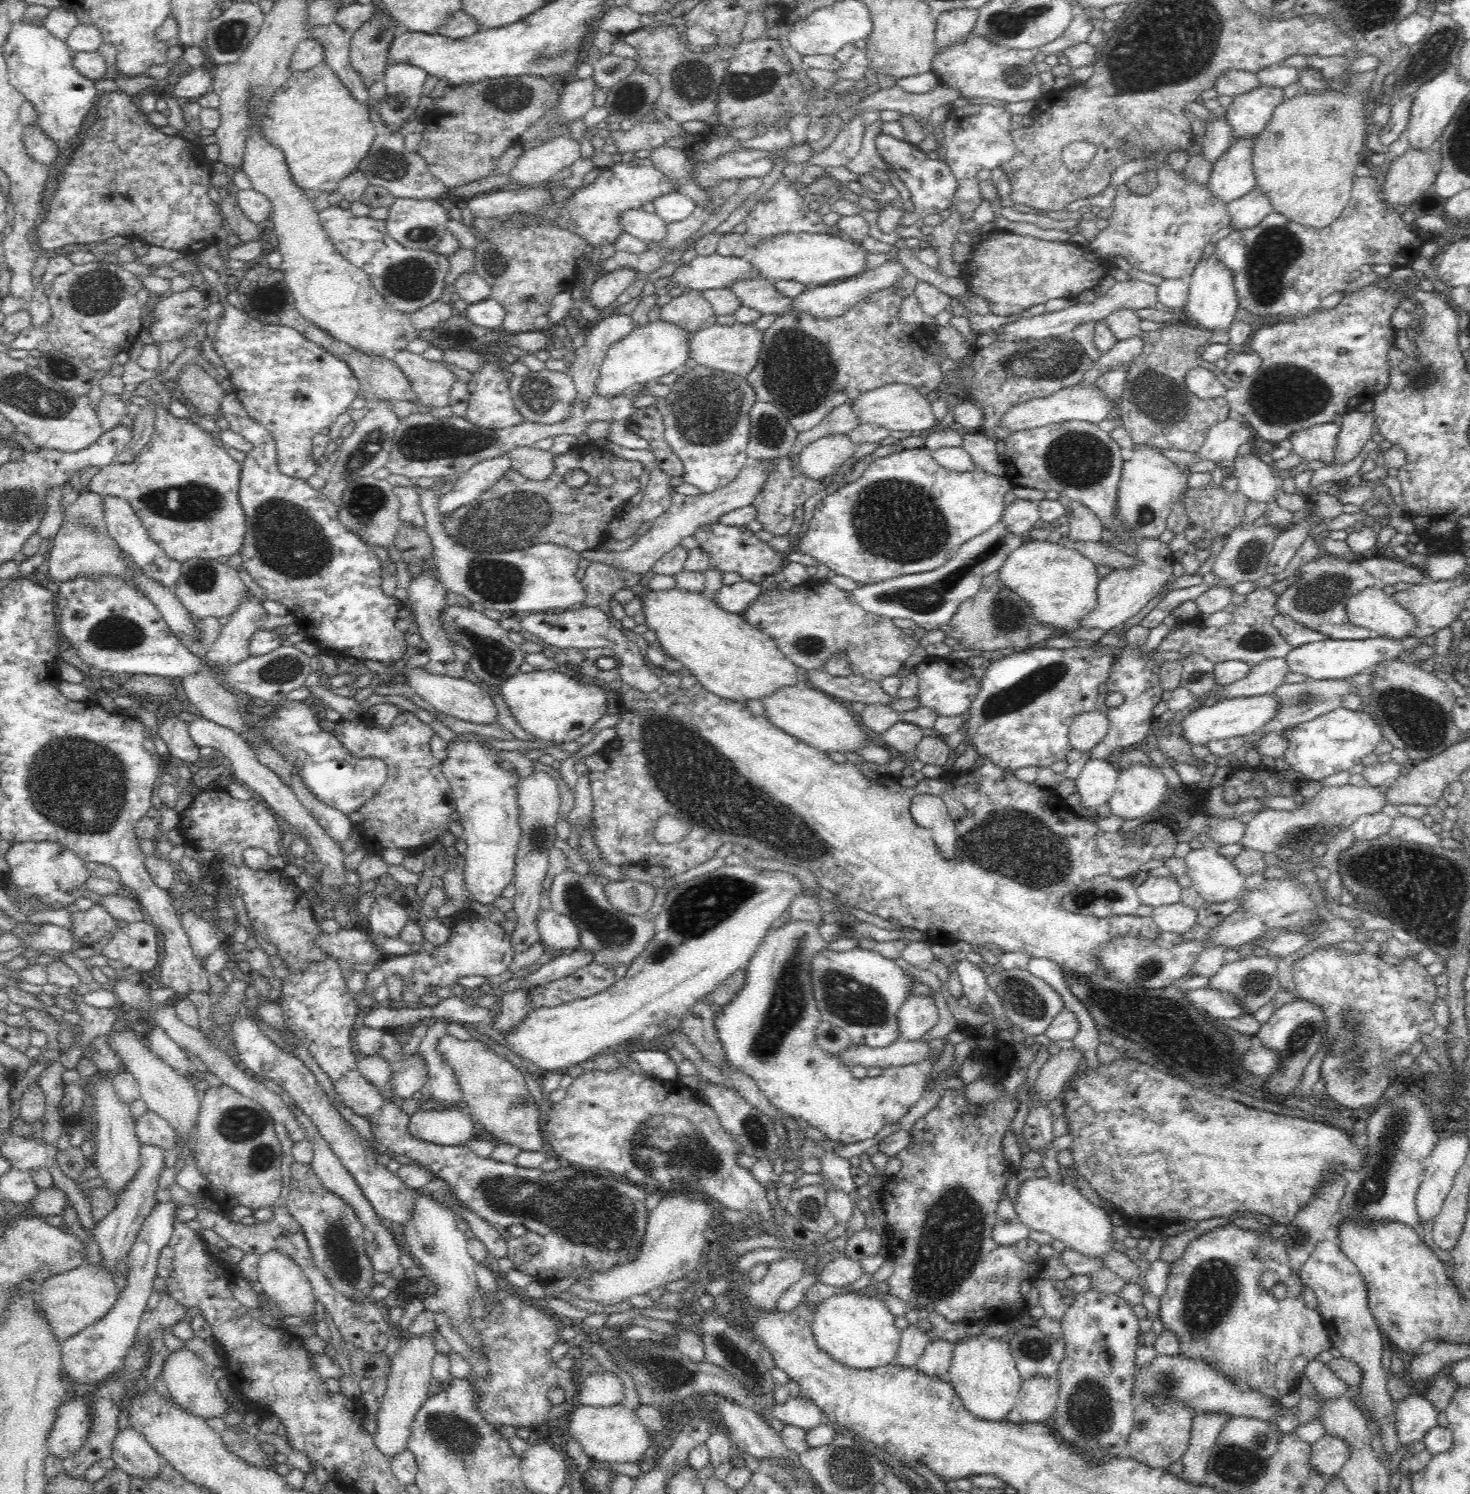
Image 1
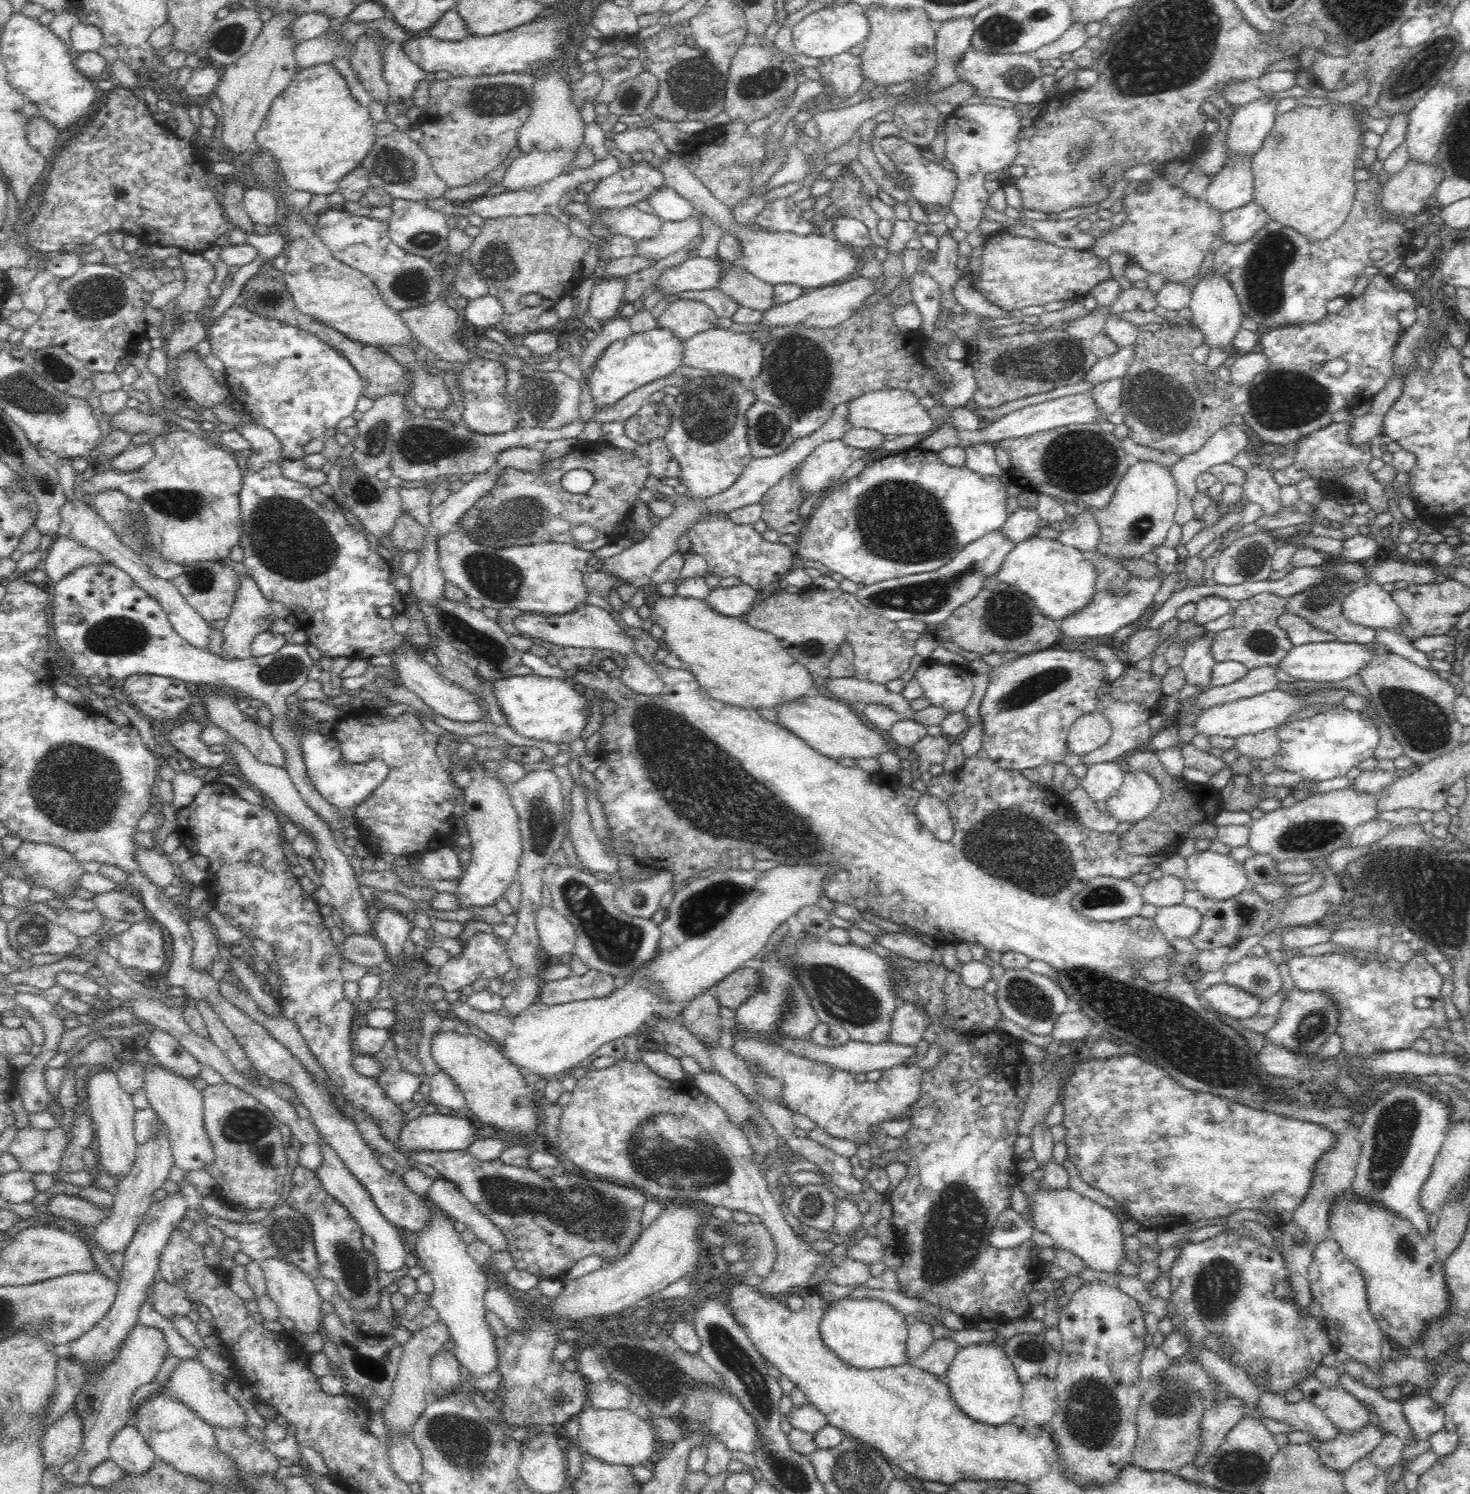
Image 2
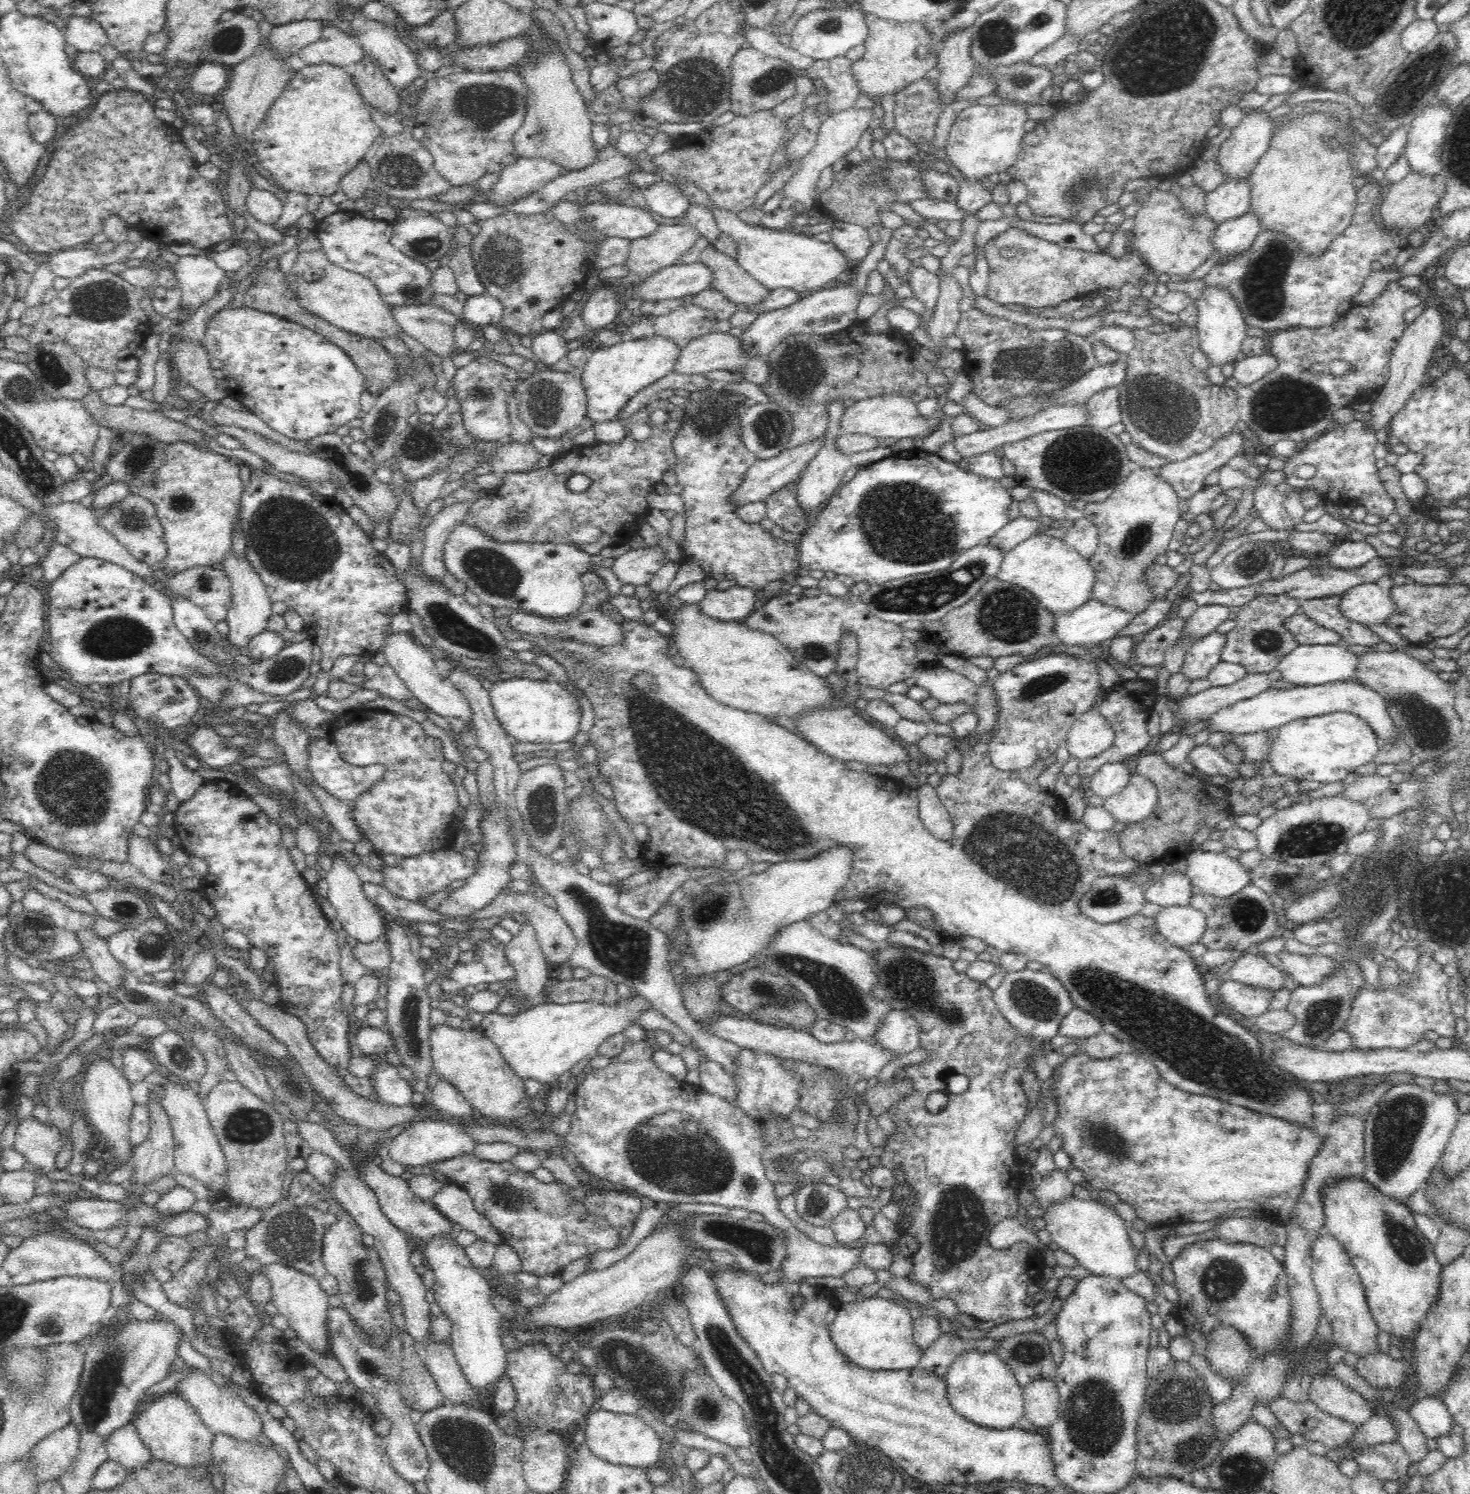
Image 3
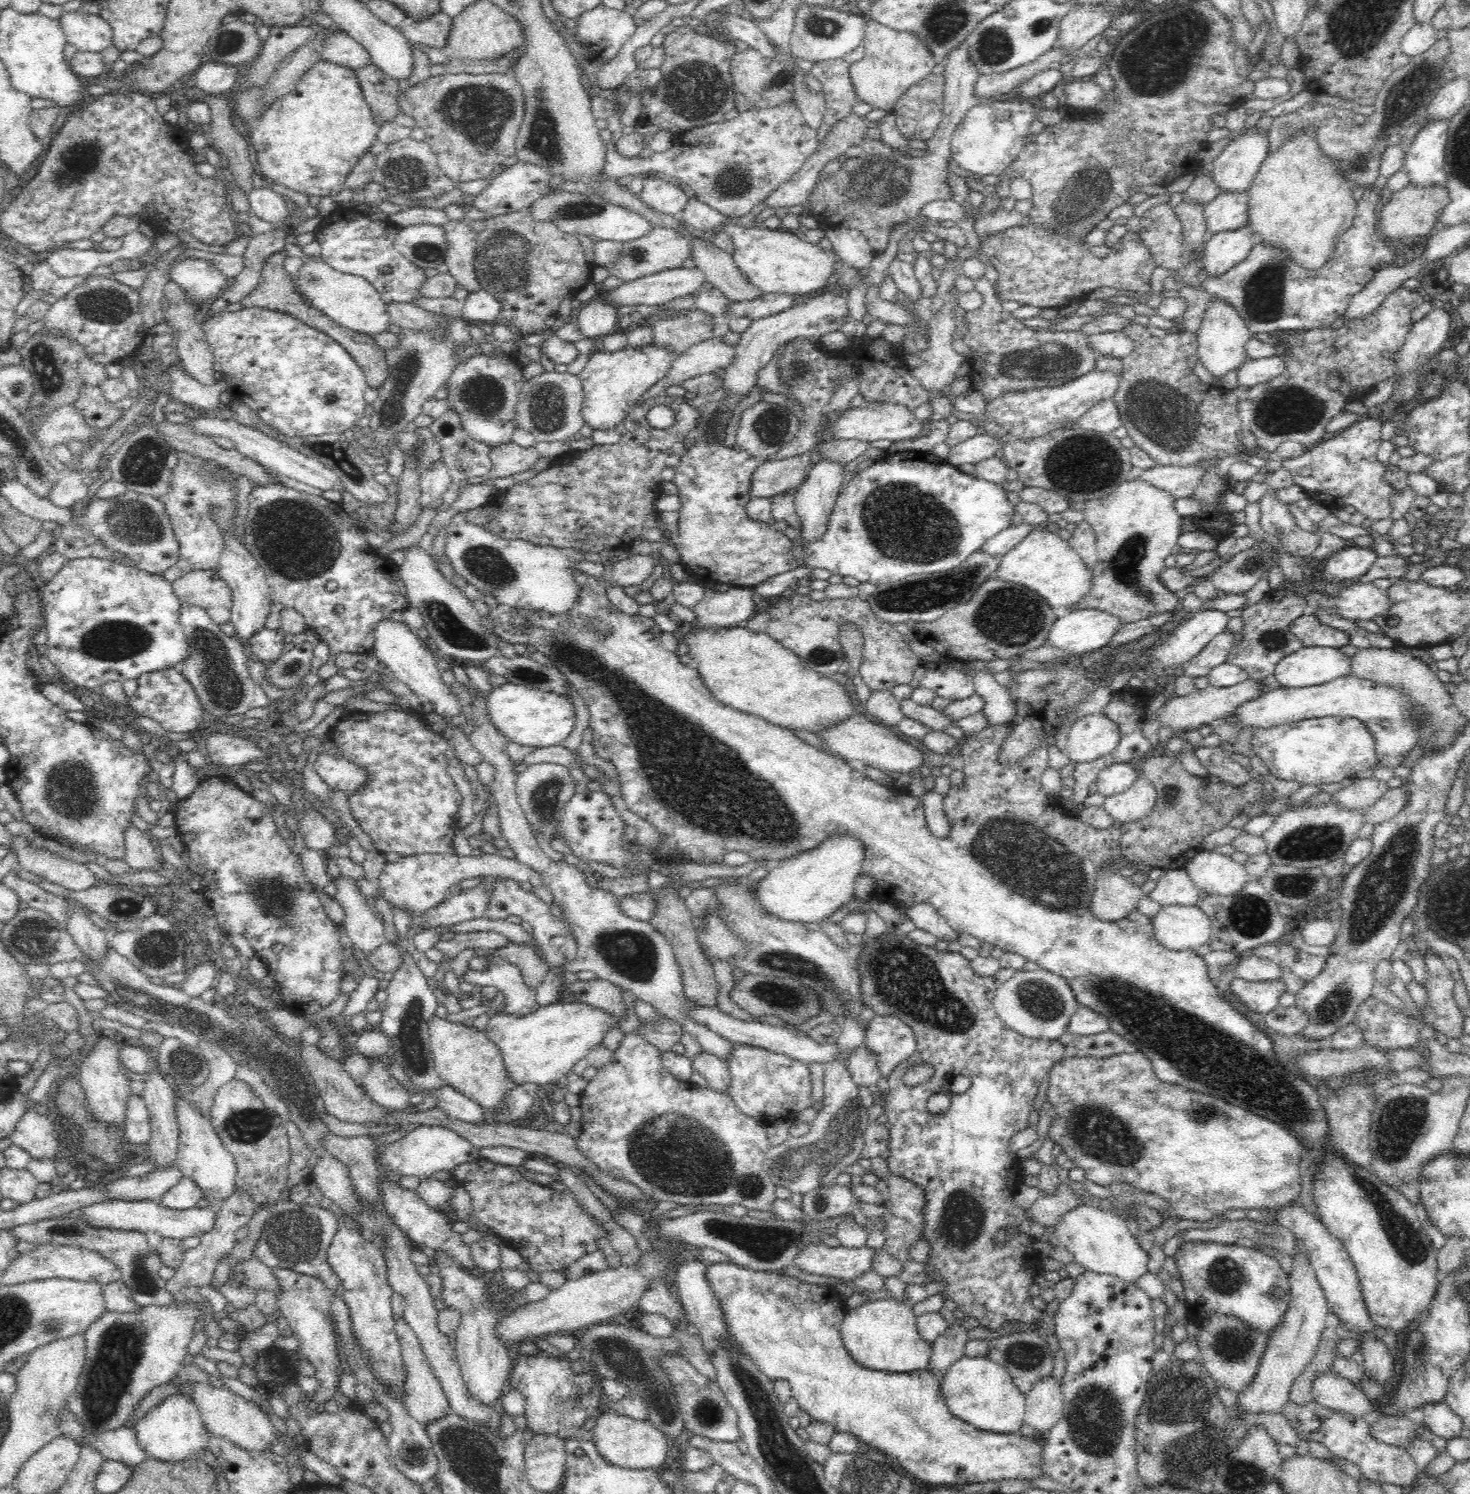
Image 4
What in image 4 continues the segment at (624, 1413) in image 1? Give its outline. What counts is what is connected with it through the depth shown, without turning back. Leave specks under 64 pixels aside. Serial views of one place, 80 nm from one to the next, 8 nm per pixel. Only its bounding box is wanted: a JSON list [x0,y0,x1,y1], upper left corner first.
[594,1413,673,1470]

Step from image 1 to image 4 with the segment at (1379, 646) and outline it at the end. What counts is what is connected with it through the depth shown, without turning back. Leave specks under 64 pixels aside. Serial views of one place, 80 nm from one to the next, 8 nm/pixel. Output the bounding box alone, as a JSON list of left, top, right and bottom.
[1274,647,1350,689]

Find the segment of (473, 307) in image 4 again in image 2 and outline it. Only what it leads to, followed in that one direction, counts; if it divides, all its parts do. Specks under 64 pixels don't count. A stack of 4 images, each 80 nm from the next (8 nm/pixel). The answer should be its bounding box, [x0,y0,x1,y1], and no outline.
[461,294,503,329]

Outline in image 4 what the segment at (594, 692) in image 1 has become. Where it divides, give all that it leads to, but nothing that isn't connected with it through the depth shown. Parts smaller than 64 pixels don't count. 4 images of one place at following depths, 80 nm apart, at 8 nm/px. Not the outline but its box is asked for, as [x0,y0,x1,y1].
[486,683,574,749]

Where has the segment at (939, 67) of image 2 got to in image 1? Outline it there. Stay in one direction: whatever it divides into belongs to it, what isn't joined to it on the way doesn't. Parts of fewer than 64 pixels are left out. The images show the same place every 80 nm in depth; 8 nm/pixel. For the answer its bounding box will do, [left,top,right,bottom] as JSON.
[935,10,977,54]

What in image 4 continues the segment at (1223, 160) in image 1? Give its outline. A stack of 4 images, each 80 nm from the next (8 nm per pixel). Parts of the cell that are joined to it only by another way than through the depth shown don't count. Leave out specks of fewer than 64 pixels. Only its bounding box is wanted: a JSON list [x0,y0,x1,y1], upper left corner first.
[1203,193,1247,238]

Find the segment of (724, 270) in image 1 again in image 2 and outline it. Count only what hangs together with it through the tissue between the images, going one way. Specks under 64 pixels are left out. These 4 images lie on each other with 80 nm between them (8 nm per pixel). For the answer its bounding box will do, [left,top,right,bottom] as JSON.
[656,257,720,296]

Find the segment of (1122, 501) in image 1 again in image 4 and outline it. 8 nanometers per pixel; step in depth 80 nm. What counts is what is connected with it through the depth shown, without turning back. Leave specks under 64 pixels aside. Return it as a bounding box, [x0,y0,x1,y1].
[1067,478,1181,624]

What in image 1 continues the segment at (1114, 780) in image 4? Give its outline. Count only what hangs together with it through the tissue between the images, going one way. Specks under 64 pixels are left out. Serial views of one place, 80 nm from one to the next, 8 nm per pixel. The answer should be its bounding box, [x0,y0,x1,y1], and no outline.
[1075,760,1119,810]

